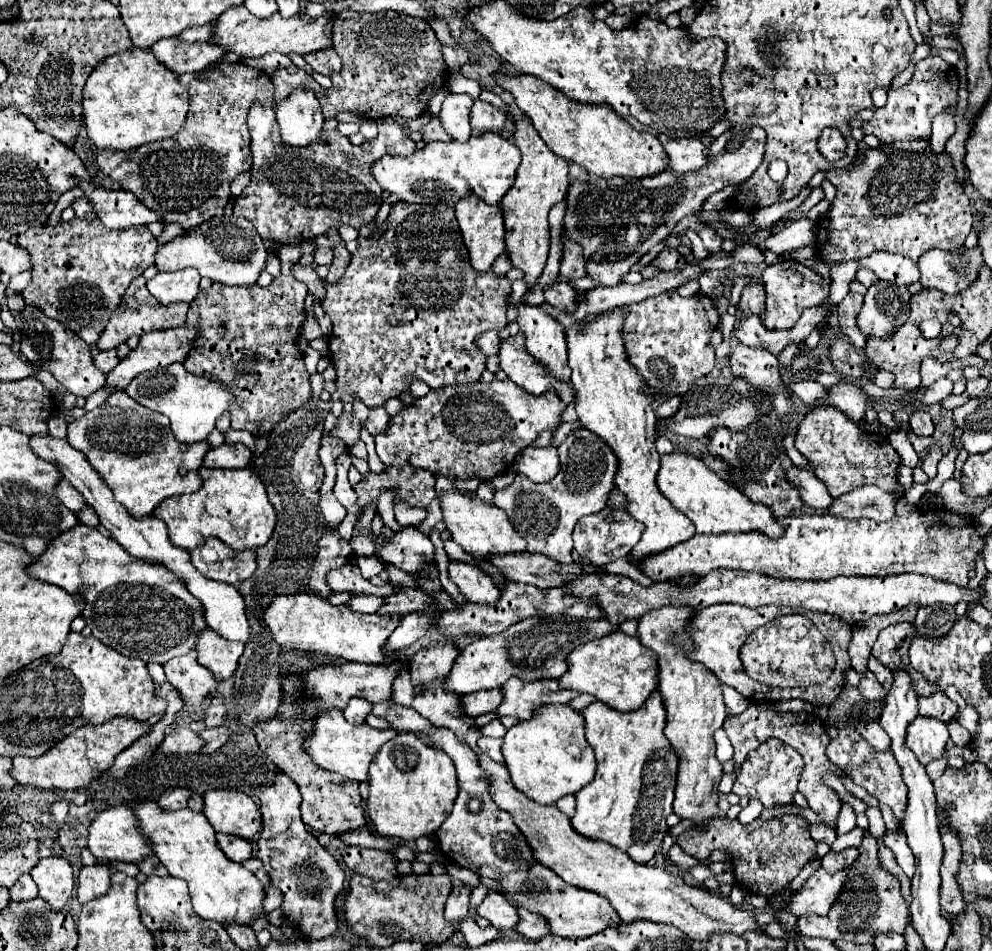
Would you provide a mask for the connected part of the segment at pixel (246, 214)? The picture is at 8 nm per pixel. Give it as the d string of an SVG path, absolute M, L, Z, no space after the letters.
M253 104L247 122L253 152L251 182L235 200L233 216L251 220L263 240L279 244L303 244L343 224L357 230L361 226L373 226L381 208L383 190L373 180L371 164L385 154L411 156L415 152L415 142L405 134L401 124L391 116L385 116L376 120L377 138L355 146L336 129L322 131L317 144L311 146L311 160L293 162L285 160L293 150L287 148L279 136L273 108Z

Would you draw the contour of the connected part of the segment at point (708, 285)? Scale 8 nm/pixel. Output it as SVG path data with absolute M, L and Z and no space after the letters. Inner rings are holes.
M704 272L699 276L700 292L709 296L712 299L716 299L722 296L722 283L719 280L712 277L709 272Z

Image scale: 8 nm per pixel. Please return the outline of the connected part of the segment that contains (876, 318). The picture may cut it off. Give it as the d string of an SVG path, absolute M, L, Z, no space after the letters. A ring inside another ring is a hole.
M879 280L865 294L863 308L857 316L859 330L867 338L877 336L885 340L885 336L891 336L909 318L909 298L911 292L907 288Z

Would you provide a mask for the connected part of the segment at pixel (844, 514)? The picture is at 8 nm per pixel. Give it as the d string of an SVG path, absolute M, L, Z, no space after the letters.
M863 486L833 498L827 514L837 518L871 518L875 522L885 522L893 518L895 502L895 494L889 494L877 486Z

